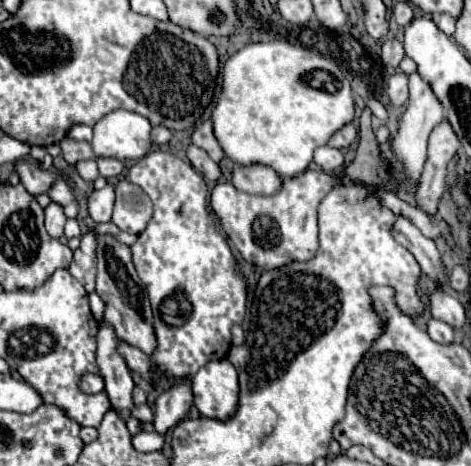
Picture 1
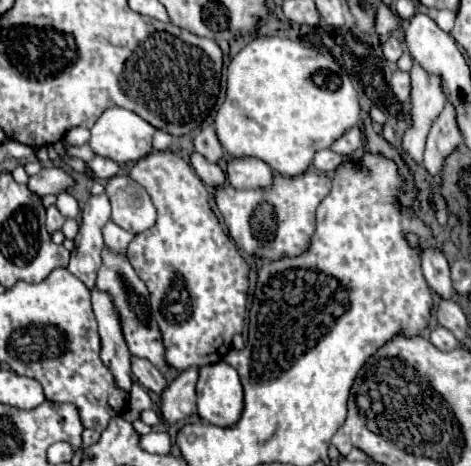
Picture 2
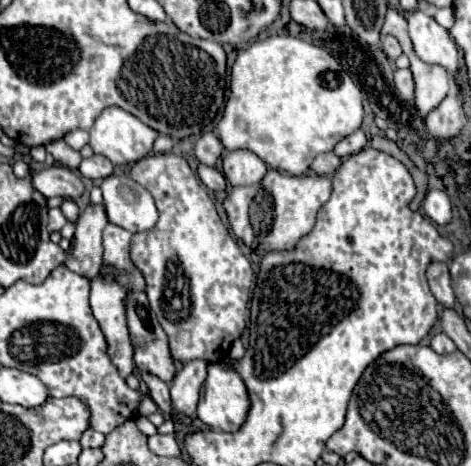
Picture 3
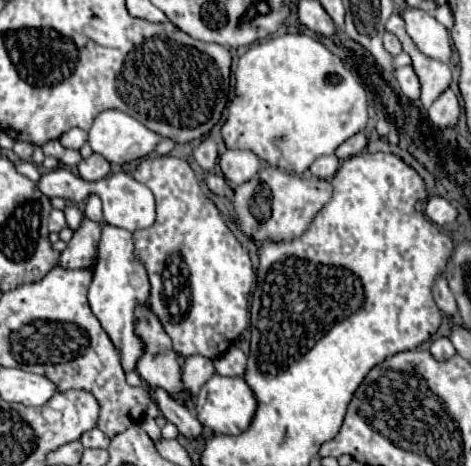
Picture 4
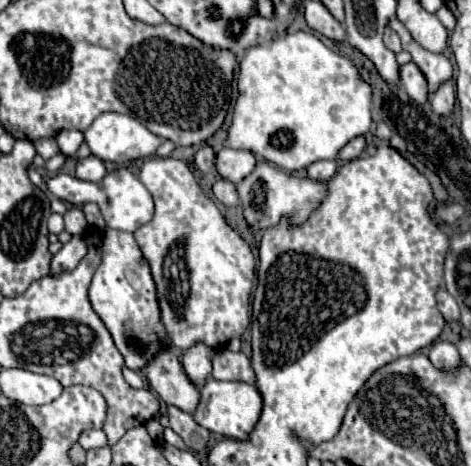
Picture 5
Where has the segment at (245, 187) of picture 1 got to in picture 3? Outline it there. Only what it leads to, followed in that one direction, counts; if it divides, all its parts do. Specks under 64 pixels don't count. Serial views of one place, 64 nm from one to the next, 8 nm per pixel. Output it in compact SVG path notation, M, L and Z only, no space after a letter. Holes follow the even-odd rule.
M234 150L222 158L222 172L232 186L258 184L266 174L266 164L248 150Z

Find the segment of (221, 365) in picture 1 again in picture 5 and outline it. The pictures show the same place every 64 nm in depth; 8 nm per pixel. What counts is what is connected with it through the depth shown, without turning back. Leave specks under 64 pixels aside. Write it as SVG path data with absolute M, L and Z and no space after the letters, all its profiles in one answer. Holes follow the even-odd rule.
M208 380L204 388L200 390L202 400L200 406L194 412L194 420L220 436L228 436L234 440L248 440L250 432L254 430L260 412L262 412L262 396L256 390L256 386L244 384L244 382L220 382L220 380Z

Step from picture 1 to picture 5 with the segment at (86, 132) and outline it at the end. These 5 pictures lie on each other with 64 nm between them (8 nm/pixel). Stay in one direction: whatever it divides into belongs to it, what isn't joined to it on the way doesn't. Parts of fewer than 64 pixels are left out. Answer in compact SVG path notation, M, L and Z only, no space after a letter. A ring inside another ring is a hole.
M60 130L54 140L64 156L74 156L78 146L84 142L84 134L80 130Z

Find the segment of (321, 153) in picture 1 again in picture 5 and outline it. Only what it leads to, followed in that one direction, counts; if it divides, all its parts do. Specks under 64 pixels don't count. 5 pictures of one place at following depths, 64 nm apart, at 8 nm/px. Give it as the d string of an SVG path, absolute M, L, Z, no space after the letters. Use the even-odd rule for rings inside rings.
M320 160L320 162L314 162L306 168L308 172L308 178L310 180L316 180L316 182L328 182L334 174L336 174L336 162L334 160Z

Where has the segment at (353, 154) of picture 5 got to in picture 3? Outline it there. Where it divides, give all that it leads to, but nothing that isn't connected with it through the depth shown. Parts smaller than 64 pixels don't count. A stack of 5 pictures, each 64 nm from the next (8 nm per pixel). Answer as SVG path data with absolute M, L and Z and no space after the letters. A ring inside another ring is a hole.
M356 130L356 132L352 132L350 136L346 136L344 140L340 140L340 142L336 144L334 154L344 160L344 158L348 158L348 156L360 152L360 150L366 146L366 142L368 142L366 134L364 134L362 130Z

